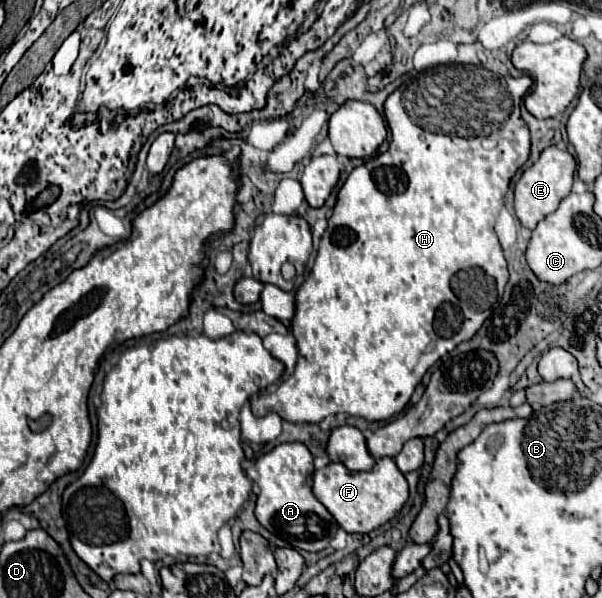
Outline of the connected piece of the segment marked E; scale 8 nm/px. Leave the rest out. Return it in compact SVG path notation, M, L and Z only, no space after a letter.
M551 146L541 152L539 160L533 166L529 166L515 184L515 212L521 226L533 230L547 214L557 210L559 202L571 192L575 170L577 170L577 162L567 150Z

